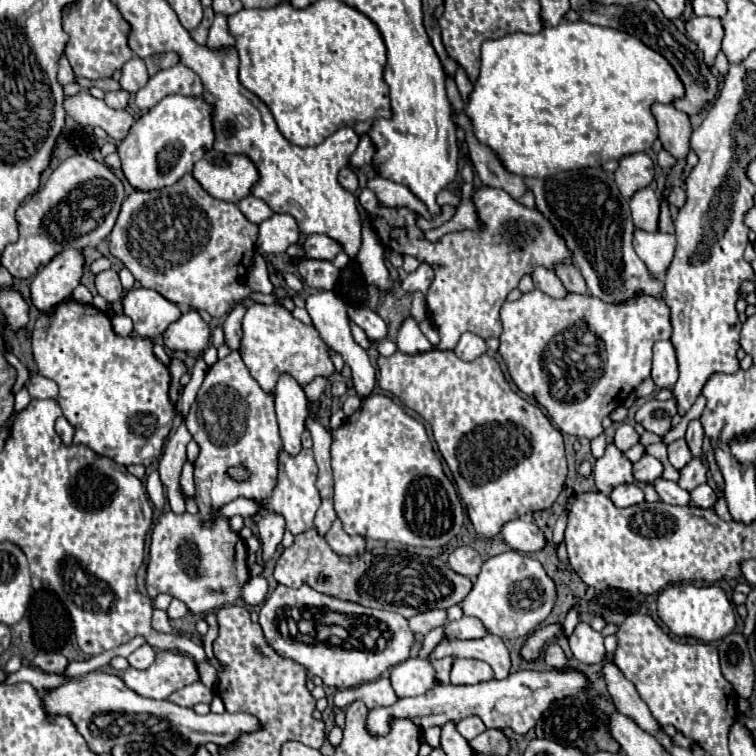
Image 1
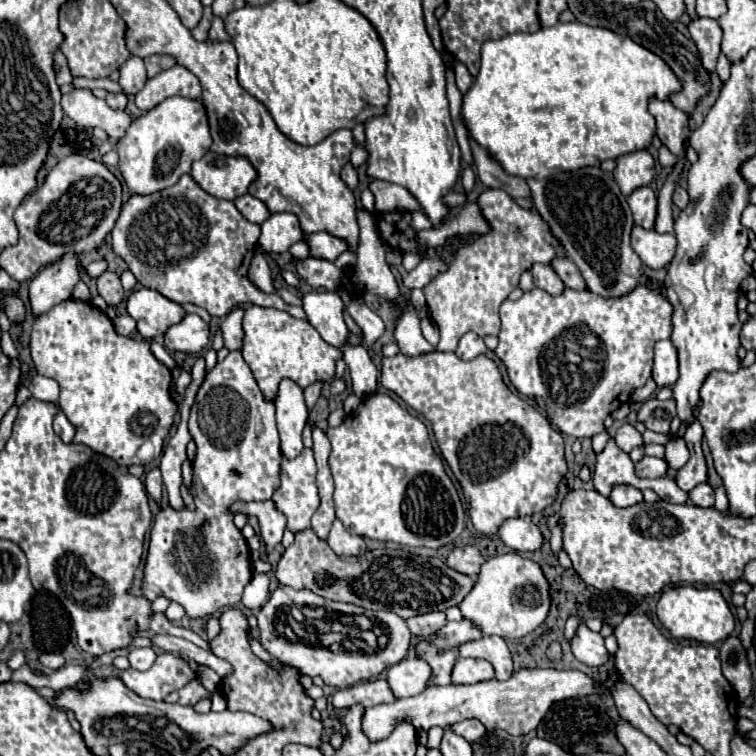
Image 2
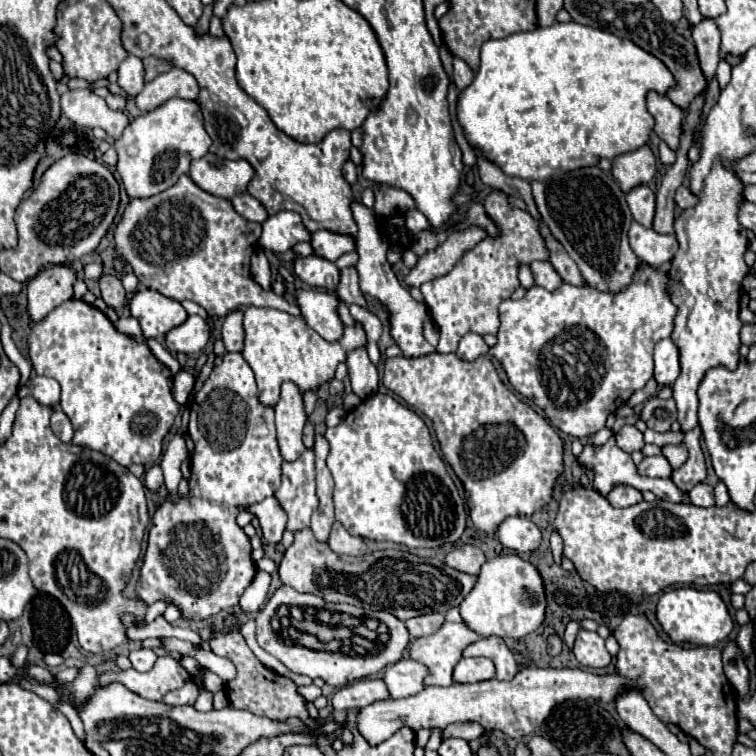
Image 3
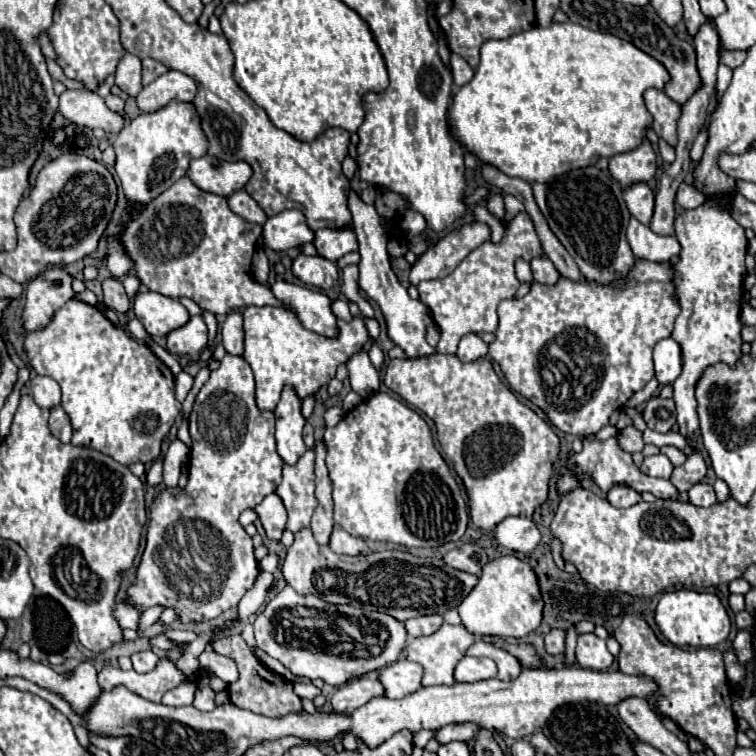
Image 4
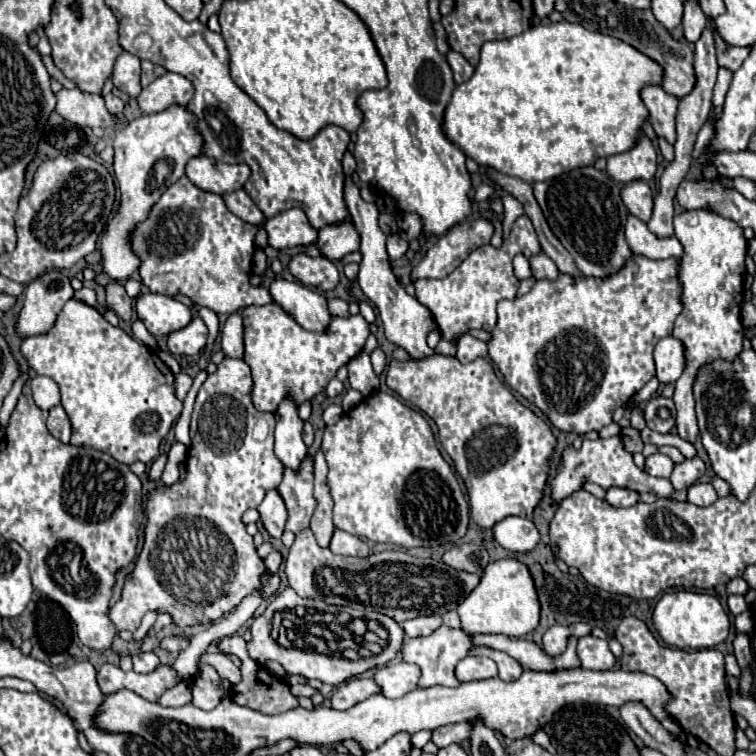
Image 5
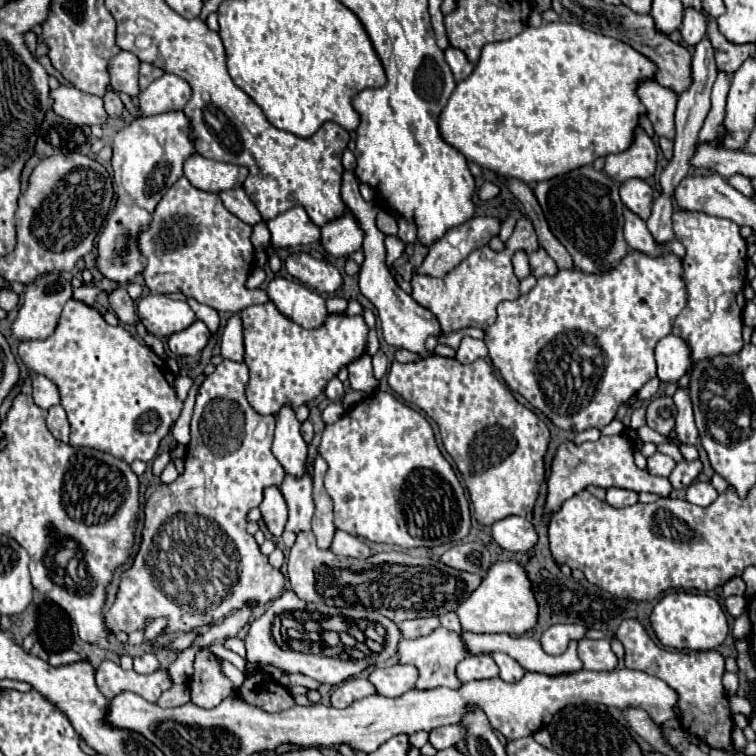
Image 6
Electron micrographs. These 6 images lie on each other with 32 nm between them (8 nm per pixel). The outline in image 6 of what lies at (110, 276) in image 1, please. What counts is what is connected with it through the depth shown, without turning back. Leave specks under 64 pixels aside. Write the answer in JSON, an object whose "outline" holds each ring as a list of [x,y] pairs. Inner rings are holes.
{"outline":[[[116,286],[114,290],[110,290],[108,302],[110,302],[110,308],[116,312],[116,316],[122,324],[134,324],[134,318],[136,318],[134,300],[128,296],[124,286]]]}

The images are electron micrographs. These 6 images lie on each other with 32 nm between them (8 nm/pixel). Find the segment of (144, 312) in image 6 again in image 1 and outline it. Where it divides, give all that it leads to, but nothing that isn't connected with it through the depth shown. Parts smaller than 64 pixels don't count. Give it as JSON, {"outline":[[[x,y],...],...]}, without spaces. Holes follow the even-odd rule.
{"outline":[[[132,288],[122,298],[122,314],[132,318],[134,334],[154,338],[180,318],[180,308],[150,288]]]}

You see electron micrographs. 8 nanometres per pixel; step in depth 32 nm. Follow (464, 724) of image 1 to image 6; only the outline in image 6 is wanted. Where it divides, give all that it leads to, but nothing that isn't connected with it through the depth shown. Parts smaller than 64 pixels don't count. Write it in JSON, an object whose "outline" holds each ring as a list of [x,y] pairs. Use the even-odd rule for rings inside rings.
{"outline":[[[460,724],[440,726],[430,732],[430,742],[436,746],[436,750],[444,750],[448,746],[454,746],[460,740],[464,740],[464,728],[460,728]]]}

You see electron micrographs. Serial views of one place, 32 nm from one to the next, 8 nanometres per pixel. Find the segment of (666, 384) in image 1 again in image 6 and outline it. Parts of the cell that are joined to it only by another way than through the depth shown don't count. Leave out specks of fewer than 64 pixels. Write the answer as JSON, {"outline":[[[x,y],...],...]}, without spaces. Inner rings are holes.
{"outline":[[[670,334],[656,344],[656,364],[658,364],[658,378],[662,382],[678,382],[680,376],[690,366],[690,348],[688,344]]]}

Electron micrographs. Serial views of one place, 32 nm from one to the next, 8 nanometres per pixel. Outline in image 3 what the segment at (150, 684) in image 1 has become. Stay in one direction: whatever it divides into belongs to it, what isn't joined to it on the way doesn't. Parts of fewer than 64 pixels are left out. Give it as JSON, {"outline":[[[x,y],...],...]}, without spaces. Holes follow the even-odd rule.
{"outline":[[[164,654],[156,660],[154,668],[148,672],[138,672],[134,668],[120,670],[120,672],[108,672],[108,674],[102,674],[98,682],[106,684],[110,680],[118,680],[128,690],[136,692],[142,698],[162,700],[170,690],[182,688],[190,678],[192,678],[190,672],[180,664],[180,660],[172,658],[170,654]]]}

